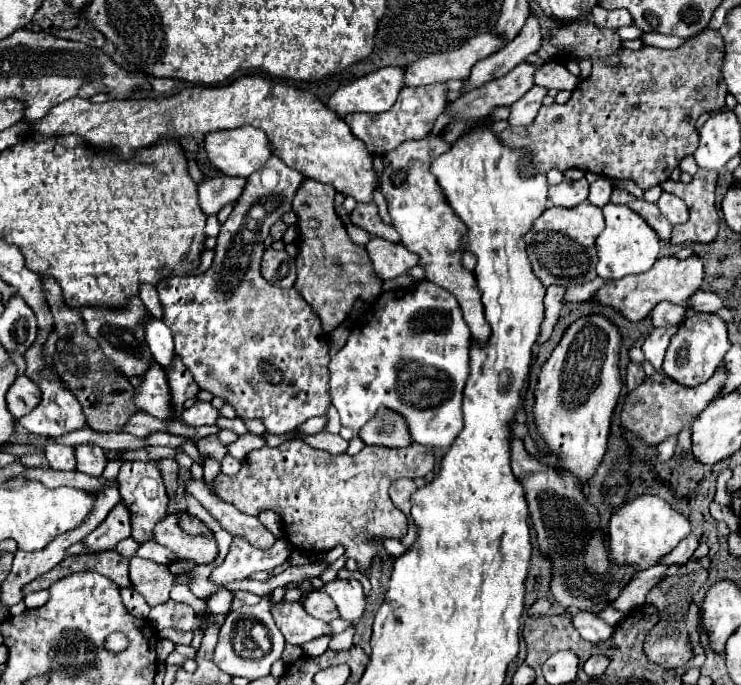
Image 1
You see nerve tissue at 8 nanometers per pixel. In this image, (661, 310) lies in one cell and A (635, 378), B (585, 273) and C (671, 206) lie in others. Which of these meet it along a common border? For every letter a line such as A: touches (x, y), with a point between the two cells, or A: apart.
A: apart
B: apart
C: apart

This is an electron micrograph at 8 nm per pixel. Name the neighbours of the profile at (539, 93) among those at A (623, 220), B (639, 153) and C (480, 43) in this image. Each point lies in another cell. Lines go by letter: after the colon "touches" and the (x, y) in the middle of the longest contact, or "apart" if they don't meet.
A: apart
B: touches (531, 123)
C: apart

